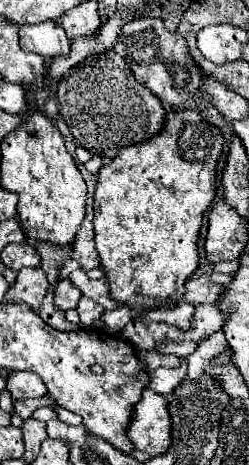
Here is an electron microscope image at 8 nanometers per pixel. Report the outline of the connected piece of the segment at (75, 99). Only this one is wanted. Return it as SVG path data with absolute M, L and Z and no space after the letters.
M107 49L107 53L85 57L79 65L69 69L59 79L57 99L61 103L61 117L75 141L93 155L107 159L115 159L127 145L155 137L163 129L167 115L163 103L135 81L123 57L111 49Z

